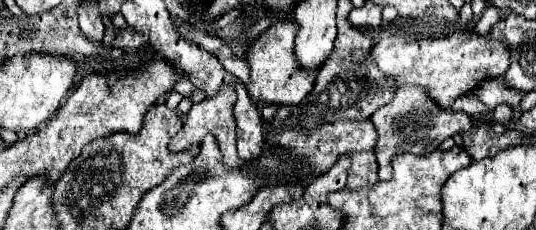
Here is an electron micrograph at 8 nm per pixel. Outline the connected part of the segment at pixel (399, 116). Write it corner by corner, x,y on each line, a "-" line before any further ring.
403,85
397,89
395,99
387,103
385,107
377,109
371,117
379,139
375,147
375,155
379,161
379,179
389,181
391,179
391,159
401,153
413,153
413,155
427,155
433,153
439,143
453,133
469,131
473,121
467,113
453,113
449,109
441,109
433,97
425,91
425,87
417,85

